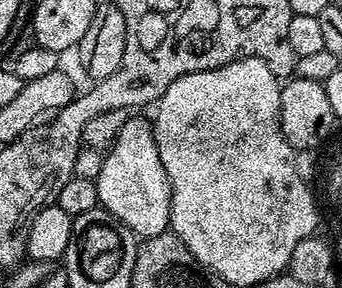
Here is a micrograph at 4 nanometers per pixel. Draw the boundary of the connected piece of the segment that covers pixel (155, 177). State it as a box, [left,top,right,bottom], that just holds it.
[95,115,172,238]

